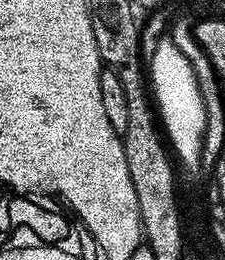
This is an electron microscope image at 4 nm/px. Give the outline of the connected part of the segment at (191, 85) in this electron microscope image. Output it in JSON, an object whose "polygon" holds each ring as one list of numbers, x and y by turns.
{"polygon":[[165,35,158,41,156,51,148,61,148,75,160,125,177,162,180,161,188,173,202,171,202,149,207,121,206,103,188,57,178,49,170,35]]}

